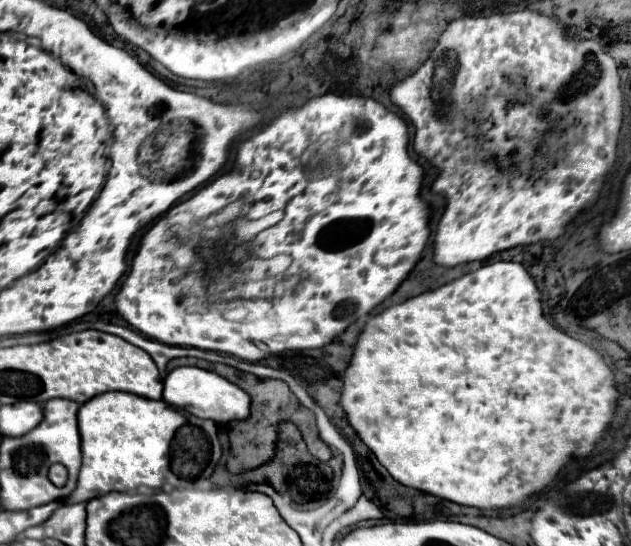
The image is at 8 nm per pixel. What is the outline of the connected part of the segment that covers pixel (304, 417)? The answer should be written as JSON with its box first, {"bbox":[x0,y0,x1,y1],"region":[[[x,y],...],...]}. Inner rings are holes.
{"bbox":[169,359,331,473],"region":[[[175,359],[175,361],[169,363],[169,371],[175,369],[175,367],[181,367],[181,365],[197,365],[197,367],[205,367],[209,371],[217,371],[221,377],[233,381],[235,385],[239,385],[243,391],[247,391],[251,395],[251,415],[249,415],[249,419],[239,421],[239,425],[237,423],[229,423],[227,425],[229,441],[231,441],[231,453],[229,453],[229,459],[227,459],[227,469],[231,473],[243,473],[243,471],[261,467],[269,459],[273,459],[273,443],[277,439],[277,425],[281,421],[291,421],[291,423],[295,423],[299,427],[299,431],[303,435],[303,441],[307,443],[307,449],[317,459],[321,459],[321,461],[329,461],[331,459],[329,447],[317,435],[313,413],[297,401],[297,397],[291,393],[291,389],[285,385],[285,381],[257,379],[255,375],[237,371],[235,367],[223,365],[223,363],[207,363],[205,359]],[[307,427],[309,427],[309,431],[307,431]]]}

